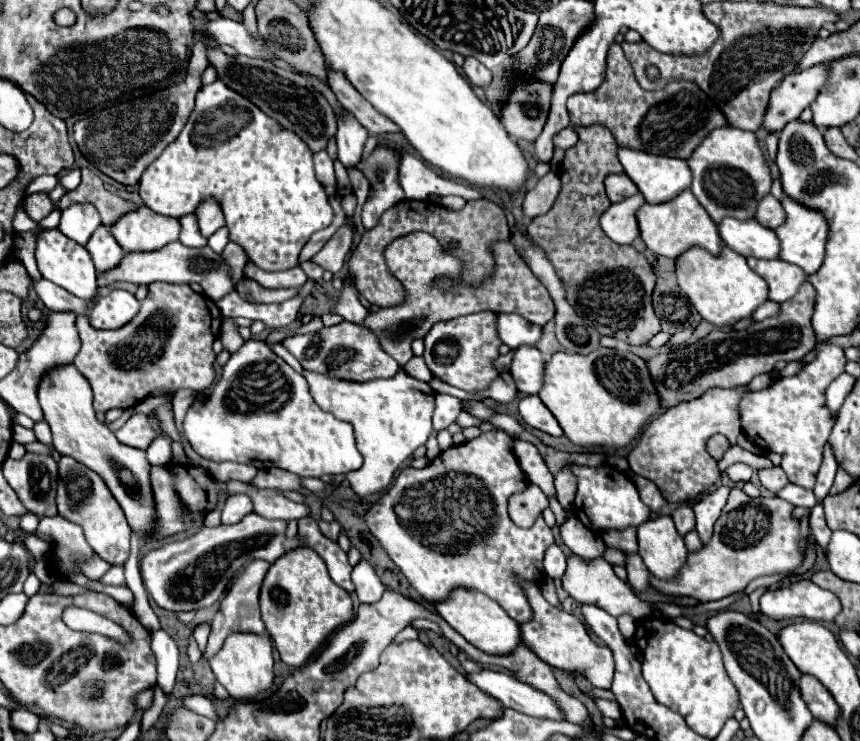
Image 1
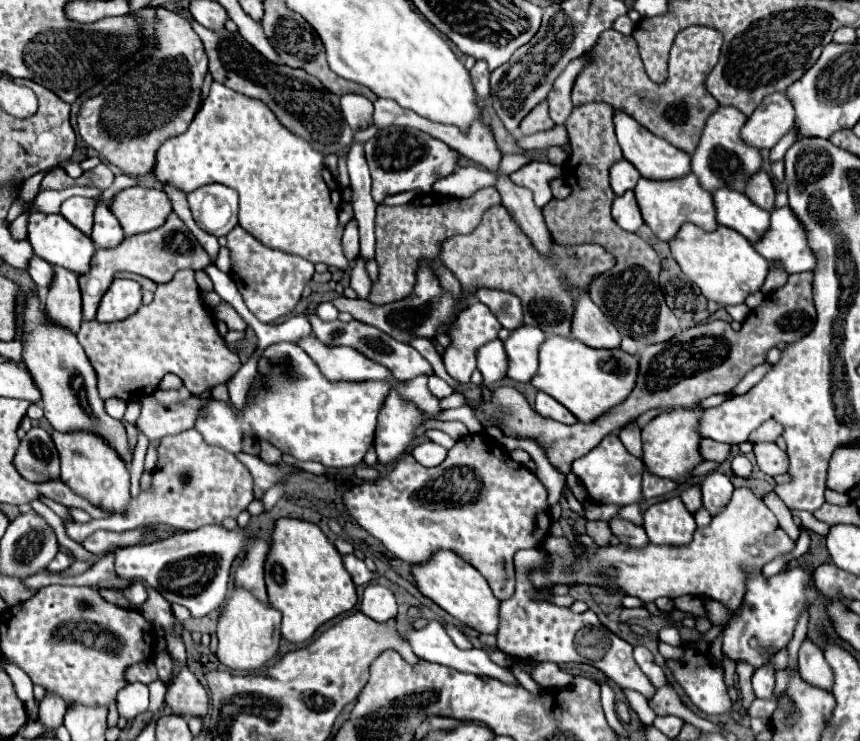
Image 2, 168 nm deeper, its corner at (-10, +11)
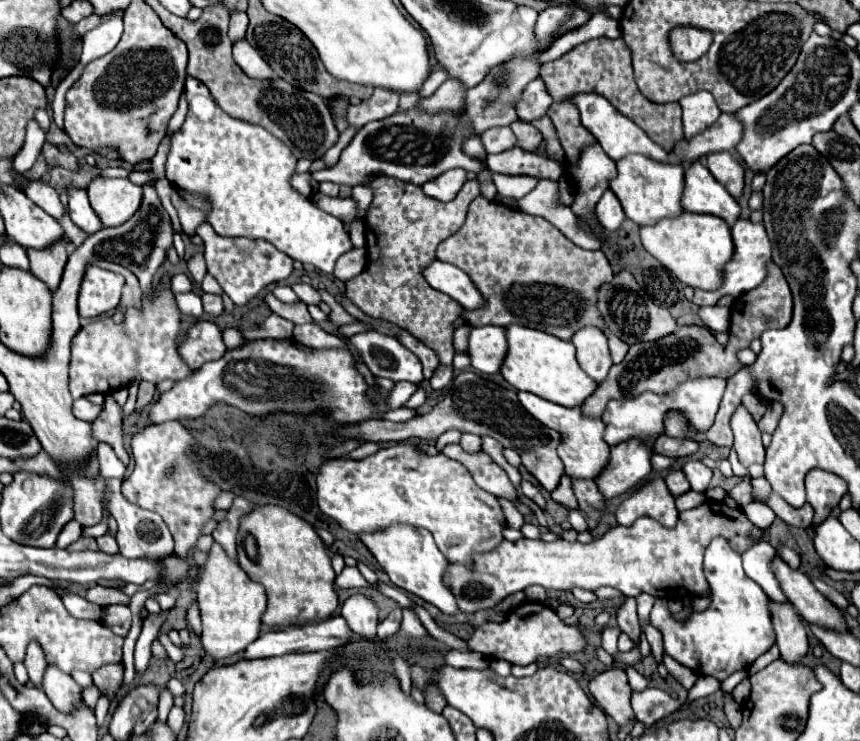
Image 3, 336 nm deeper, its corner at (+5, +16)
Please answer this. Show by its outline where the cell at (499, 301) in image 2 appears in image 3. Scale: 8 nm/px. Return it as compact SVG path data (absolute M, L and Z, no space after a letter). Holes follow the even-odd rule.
M435 260L429 268L425 268L425 280L435 288L451 298L455 298L465 310L477 310L485 306L485 298L477 290L477 286L469 280L469 276L459 270L457 266L451 266L447 262Z

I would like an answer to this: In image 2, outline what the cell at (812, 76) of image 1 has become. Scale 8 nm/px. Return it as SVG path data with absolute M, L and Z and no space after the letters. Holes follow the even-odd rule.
M784 93L766 97L746 119L740 137L756 149L772 149L794 125L794 113Z

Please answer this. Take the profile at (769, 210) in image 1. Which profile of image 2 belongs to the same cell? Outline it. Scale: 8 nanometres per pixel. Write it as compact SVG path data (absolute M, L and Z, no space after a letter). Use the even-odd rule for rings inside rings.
M760 169L760 173L754 173L748 181L746 181L746 187L744 187L744 193L746 197L756 203L758 207L766 209L766 211L772 211L774 209L774 197L776 197L776 191L774 191L774 185L772 185L772 179L770 175Z

